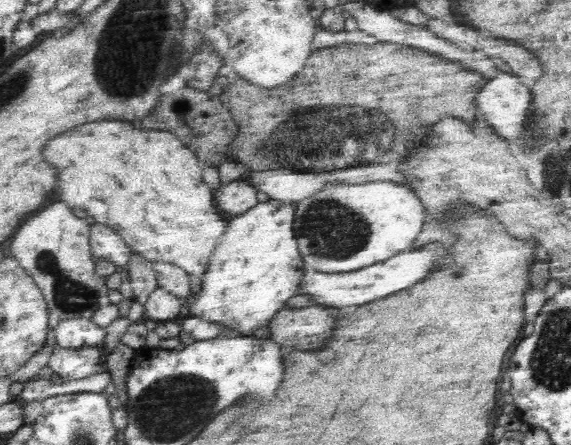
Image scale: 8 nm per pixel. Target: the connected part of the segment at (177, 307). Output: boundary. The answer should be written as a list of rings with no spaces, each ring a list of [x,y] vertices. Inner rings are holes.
[[[156,287],[150,292],[144,306],[144,317],[154,321],[180,320],[187,299],[180,298],[163,288]]]

